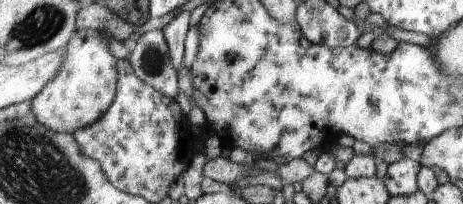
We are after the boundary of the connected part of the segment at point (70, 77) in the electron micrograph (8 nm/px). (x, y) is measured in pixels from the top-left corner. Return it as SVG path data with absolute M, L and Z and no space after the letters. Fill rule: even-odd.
M79 30L72 36L67 45L67 59L63 68L60 69L55 79L39 93L31 105L31 113L37 117L37 120L52 131L61 134L74 134L79 129L87 128L95 124L114 103L117 94L117 85L119 81L119 59L116 59L104 37L108 39L109 34L100 30Z

